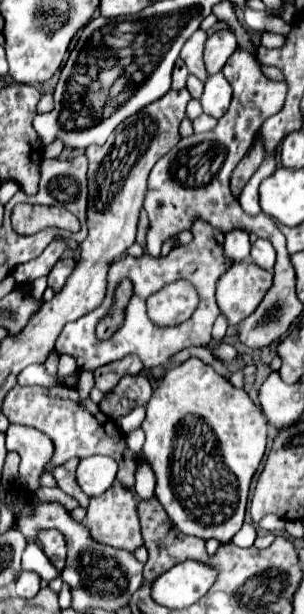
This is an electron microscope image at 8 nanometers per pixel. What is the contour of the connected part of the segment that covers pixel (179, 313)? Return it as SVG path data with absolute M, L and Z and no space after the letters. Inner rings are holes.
M188 281L166 285L148 299L148 315L156 325L178 325L198 307L198 295Z

